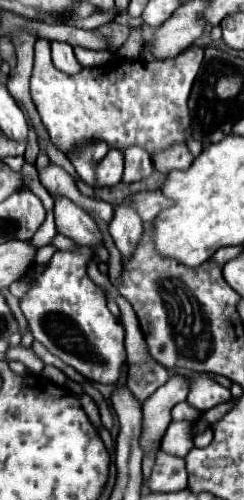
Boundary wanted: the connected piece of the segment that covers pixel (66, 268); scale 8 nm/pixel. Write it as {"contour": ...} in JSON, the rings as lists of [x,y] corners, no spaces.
{"contour":[[[75,246],[75,250],[57,250],[53,258],[47,262],[45,270],[37,276],[35,286],[25,292],[21,298],[21,310],[29,322],[29,328],[33,332],[33,338],[39,340],[51,354],[61,358],[65,364],[73,366],[77,372],[81,372],[87,380],[95,380],[101,384],[115,384],[121,376],[121,366],[125,364],[125,330],[123,324],[117,322],[117,318],[109,312],[105,302],[105,292],[93,284],[93,280],[87,274],[87,264],[93,258],[93,252],[89,246]]]}

